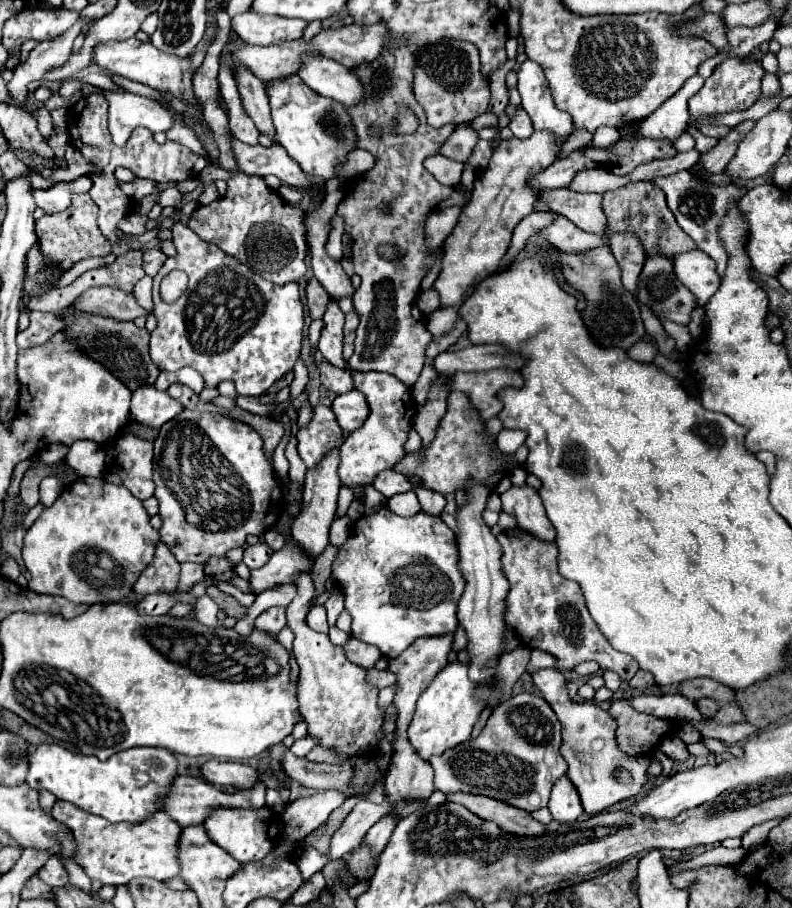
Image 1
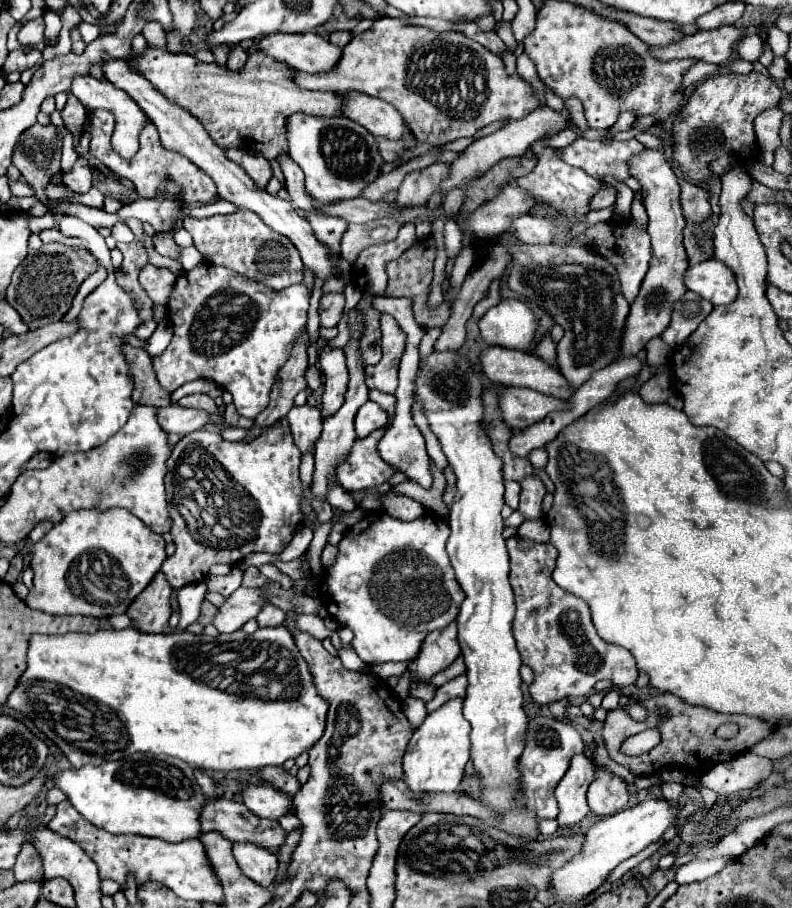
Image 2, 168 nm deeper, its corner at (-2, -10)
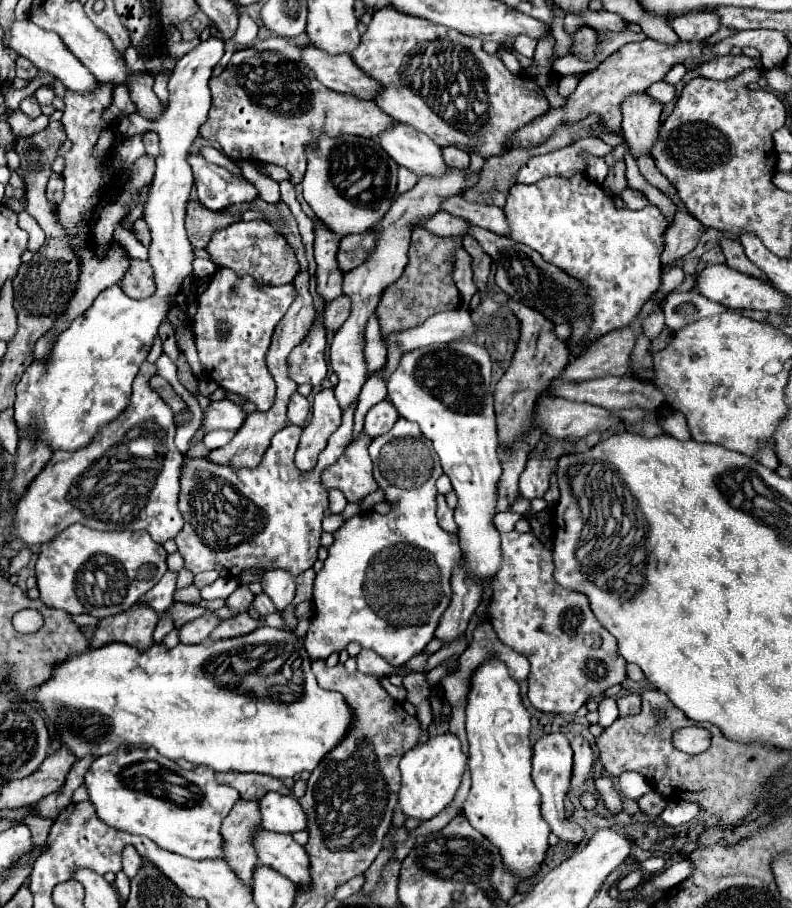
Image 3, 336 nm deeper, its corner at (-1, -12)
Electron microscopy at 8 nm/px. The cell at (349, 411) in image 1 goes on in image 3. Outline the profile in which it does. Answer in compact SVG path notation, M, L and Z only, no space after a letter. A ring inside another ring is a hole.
M381 401L367 411L363 433L369 435L369 437L379 437L395 425L397 417L399 417L397 409L389 401Z

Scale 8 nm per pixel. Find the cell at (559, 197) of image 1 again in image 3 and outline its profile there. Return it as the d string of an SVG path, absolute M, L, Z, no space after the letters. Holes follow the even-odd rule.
M617 163L617 167L609 171L609 175L607 175L607 179L603 181L601 187L603 187L603 191L609 197L619 195L627 187L627 181L625 181L625 163Z

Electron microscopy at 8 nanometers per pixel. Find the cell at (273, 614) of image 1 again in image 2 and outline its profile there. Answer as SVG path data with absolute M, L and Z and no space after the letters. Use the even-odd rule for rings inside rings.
M264 605L256 617L260 627L274 627L274 625L282 625L286 621L286 613L282 609L278 609L276 605Z

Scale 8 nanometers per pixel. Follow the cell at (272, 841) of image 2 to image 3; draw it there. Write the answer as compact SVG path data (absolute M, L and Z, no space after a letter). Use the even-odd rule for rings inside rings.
M259 827L253 831L253 847L263 865L273 867L275 871L279 871L281 875L291 879L295 885L309 885L309 857L305 853L305 849L293 841L291 835L271 833L271 831L265 831Z

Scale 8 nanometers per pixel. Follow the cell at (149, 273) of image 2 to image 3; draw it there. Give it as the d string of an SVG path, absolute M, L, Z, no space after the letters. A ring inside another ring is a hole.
M131 259L129 271L125 273L125 277L121 281L121 289L131 299L147 299L149 295L153 295L153 291L157 291L157 285L153 279L151 265L147 261Z

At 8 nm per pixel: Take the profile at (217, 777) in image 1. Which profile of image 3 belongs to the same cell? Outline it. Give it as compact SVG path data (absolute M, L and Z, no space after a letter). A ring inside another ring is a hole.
M269 793L259 799L261 811L261 825L263 829L277 831L277 833L295 833L305 829L307 819L301 811L301 805L291 795L277 795Z

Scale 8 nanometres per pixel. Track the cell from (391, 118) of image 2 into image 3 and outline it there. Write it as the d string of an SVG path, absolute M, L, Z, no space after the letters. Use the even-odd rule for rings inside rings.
M393 123L393 127L385 129L377 141L381 141L381 147L395 163L413 169L419 177L441 175L447 167L441 157L441 147L405 123Z

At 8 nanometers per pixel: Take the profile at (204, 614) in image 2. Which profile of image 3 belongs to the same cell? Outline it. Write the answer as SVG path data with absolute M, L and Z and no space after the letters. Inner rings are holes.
M175 603L175 605L169 609L169 613L171 613L173 619L175 619L175 627L183 627L185 623L201 617L203 611L205 611L205 609L203 609L201 605L193 605L193 603Z

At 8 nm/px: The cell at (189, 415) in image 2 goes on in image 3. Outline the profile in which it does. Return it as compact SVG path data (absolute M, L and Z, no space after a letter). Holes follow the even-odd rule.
M229 399L211 401L209 407L203 413L199 431L203 431L203 433L215 431L215 429L231 429L231 431L237 431L243 425L245 417L247 415L243 413L243 409L239 405L235 405L235 403L231 403Z

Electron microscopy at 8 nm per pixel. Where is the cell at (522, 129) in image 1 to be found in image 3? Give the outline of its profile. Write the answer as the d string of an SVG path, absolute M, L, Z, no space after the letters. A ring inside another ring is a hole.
M381 5L361 37L359 47L353 51L353 61L361 71L365 71L371 79L381 83L381 95L377 95L375 105L381 107L391 119L399 123L407 123L417 131L429 135L439 147L455 145L465 151L481 151L481 155L493 157L501 153L505 139L525 123L533 121L541 113L549 109L549 101L543 95L541 87L525 75L513 75L497 55L485 53L481 47L481 39L473 39L461 35L459 31L445 29L443 25L435 25L427 19L403 15L395 11L391 5ZM457 97L465 97L463 103L455 103ZM485 115L485 119L481 119Z

